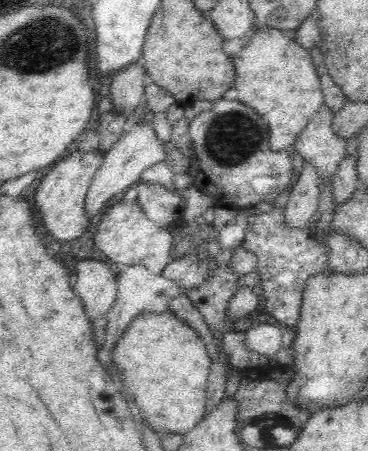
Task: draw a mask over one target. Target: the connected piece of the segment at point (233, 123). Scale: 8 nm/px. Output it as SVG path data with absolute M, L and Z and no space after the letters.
M216 99L210 110L204 110L189 122L189 135L193 157L189 161L188 171L194 184L206 194L212 196L214 206L237 209L252 208L259 202L272 202L284 188L290 184L290 171L293 169L290 152L287 149L270 149L269 126L252 107L238 99Z

